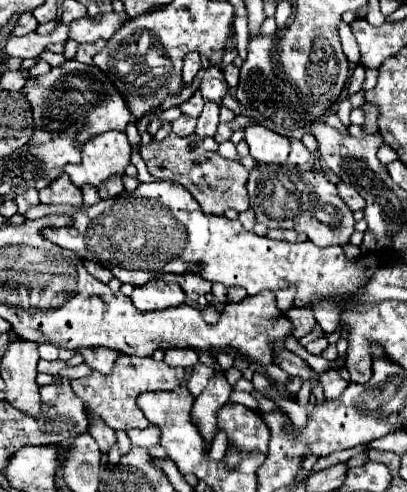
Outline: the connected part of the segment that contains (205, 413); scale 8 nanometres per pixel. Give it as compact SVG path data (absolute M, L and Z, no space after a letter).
M215 372L207 388L195 400L191 418L197 430L201 430L203 440L213 440L213 436L217 434L217 412L221 406L229 402L229 394L231 394L231 386L227 384L223 372Z

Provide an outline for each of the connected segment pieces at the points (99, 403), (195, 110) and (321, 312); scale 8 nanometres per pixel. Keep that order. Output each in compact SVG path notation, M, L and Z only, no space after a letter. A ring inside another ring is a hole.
M121 354L115 362L111 376L101 376L97 372L93 372L87 378L71 380L71 388L113 430L131 430L131 428L149 426L149 420L141 414L139 406L135 404L137 396L143 392L149 392L149 390L153 390L153 392L155 390L175 390L177 386L181 386L183 378L185 378L183 368L171 368L165 362L155 362L153 358L133 358L133 356Z
M197 90L197 94L193 94L193 98L189 98L189 102L183 102L179 108L181 108L183 114L187 114L187 116L191 116L191 118L197 118L197 116L201 114L203 106L205 106L205 102L203 102L203 98L201 98L201 92Z
M321 302L321 304L313 306L313 312L325 334L333 334L337 330L339 314L341 314L341 310L337 306L333 306L331 302Z

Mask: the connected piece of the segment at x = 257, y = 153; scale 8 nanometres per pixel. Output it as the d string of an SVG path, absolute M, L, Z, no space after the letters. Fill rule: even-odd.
M253 124L245 130L245 142L257 162L283 164L289 156L289 140L259 124Z

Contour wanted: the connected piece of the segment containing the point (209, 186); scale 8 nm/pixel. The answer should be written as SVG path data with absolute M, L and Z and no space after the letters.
M169 134L161 142L151 140L149 144L141 144L139 154L145 160L151 176L155 176L157 180L173 180L185 186L199 202L205 214L221 216L227 208L233 208L237 212L245 212L249 208L247 190L245 190L249 170L235 160L227 160L215 152L203 150L203 140L197 138L197 134L189 134L185 138L177 138L177 134Z

